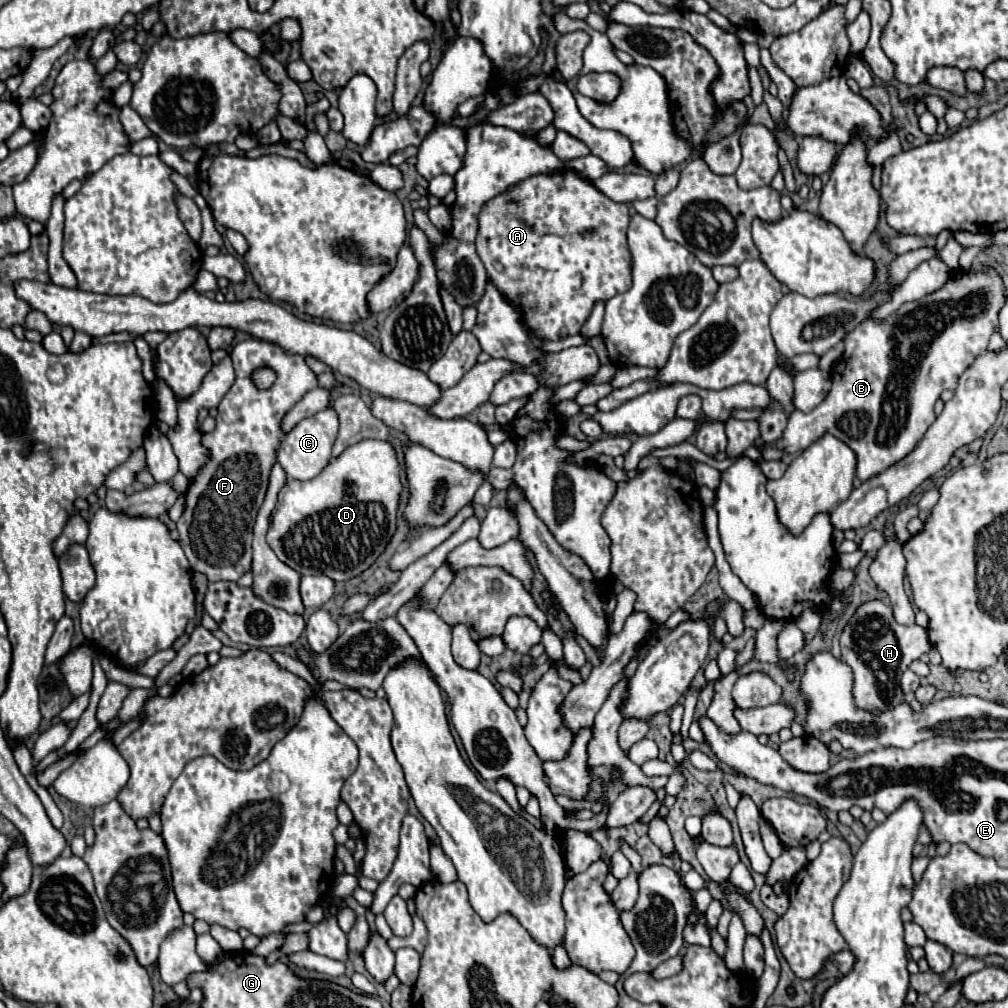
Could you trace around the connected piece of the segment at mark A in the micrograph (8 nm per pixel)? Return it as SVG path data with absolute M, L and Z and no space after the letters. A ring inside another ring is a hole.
M567 169L561 173L551 175L531 175L523 181L519 181L515 187L509 187L503 191L503 195L497 195L495 199L487 201L479 213L479 233L477 233L477 253L487 269L487 277L495 287L501 291L501 295L507 299L507 303L515 303L519 311L523 311L523 323L531 327L531 335L539 335L539 339L565 339L569 335L575 335L581 331L583 323L589 319L593 307L597 301L607 301L631 287L631 253L627 251L627 227L629 227L629 209L623 203L615 203L607 199L589 179L581 177L577 171Z

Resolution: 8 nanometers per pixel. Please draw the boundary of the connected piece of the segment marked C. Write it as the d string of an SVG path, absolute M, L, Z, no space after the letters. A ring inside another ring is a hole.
M325 409L313 417L299 421L283 437L281 447L277 451L277 461L283 467L287 479L307 481L307 479L313 479L315 475L319 475L319 471L323 471L323 467L331 461L331 447L337 439L337 431L339 431L339 419L333 409Z

